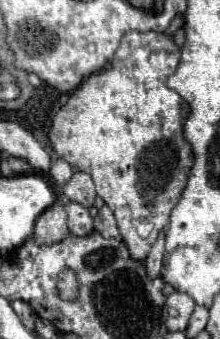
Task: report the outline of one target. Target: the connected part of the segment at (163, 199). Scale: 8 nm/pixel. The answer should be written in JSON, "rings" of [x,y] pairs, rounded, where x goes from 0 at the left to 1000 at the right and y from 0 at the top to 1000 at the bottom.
{"rings":[[[577,91],[514,168],[514,186],[477,209],[405,221],[314,286],[314,298],[241,345],[223,416],[259,463],[295,469],[350,504],[386,504],[423,522],[441,575],[514,622],[541,687],[605,764],[650,770],[714,711],[723,681],[768,658],[768,628],[823,581],[850,546],[850,516],[877,487],[877,451],[823,392],[823,286],[759,257],[759,233],[814,192],[823,150],[786,115],[668,91]]]}

